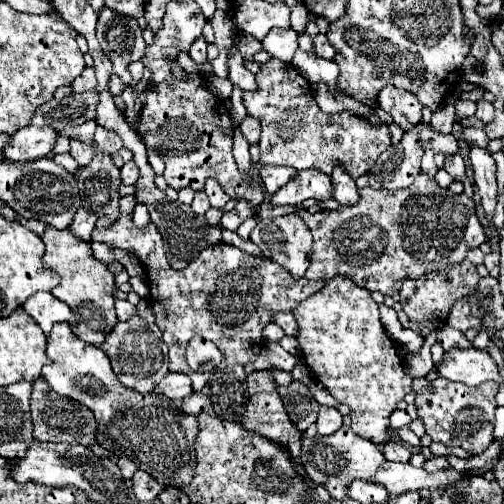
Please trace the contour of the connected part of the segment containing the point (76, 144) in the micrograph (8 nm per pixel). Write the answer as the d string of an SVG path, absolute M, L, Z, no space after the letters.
M72 139L70 141L70 155L78 161L78 165L88 165L92 161L92 155L94 155L94 145L90 143L84 143L80 139Z

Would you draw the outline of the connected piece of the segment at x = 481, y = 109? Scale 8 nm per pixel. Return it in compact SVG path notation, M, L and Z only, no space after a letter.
M480 101L480 103L478 103L478 109L476 109L476 117L478 117L482 123L490 123L492 117L494 117L494 107L492 107L492 103Z

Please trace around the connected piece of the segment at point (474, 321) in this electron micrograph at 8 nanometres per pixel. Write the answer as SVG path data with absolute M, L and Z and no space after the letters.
M462 297L458 299L452 309L450 309L450 315L446 319L446 323L454 329L460 329L460 331L468 331L468 329L482 329L482 323L478 317L472 315L470 311L470 303L468 303L468 297Z

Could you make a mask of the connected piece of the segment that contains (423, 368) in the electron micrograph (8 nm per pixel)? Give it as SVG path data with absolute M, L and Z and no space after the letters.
M433 331L432 335L424 338L424 343L420 347L420 351L418 353L412 353L412 359L404 363L406 373L410 373L412 377L426 377L434 369L430 350L432 345L436 343L436 339L436 331Z

